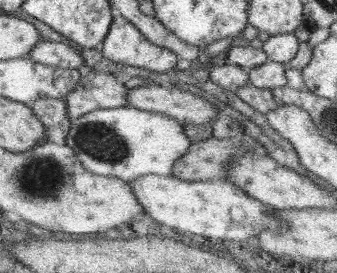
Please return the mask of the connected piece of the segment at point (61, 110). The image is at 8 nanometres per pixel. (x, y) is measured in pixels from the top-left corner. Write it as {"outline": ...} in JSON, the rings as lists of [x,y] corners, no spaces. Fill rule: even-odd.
{"outline":[[[55,97],[38,99],[31,107],[47,130],[46,139],[50,142],[59,145],[66,143],[66,135],[72,124],[68,118],[67,107],[65,99]]]}

